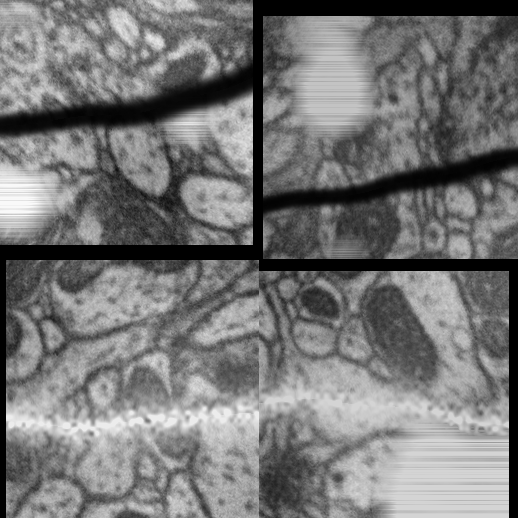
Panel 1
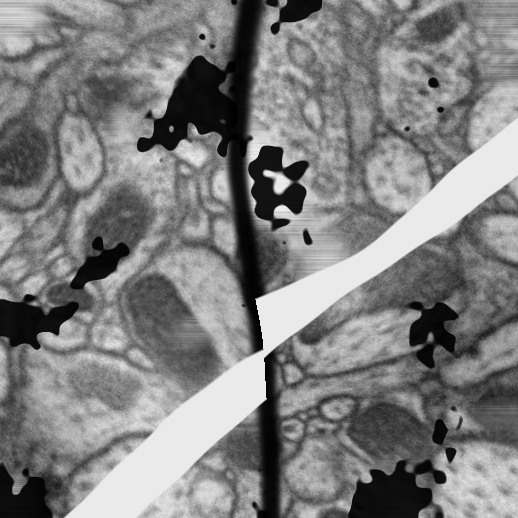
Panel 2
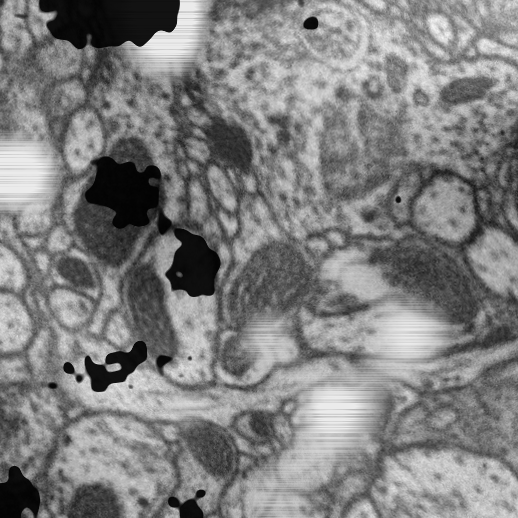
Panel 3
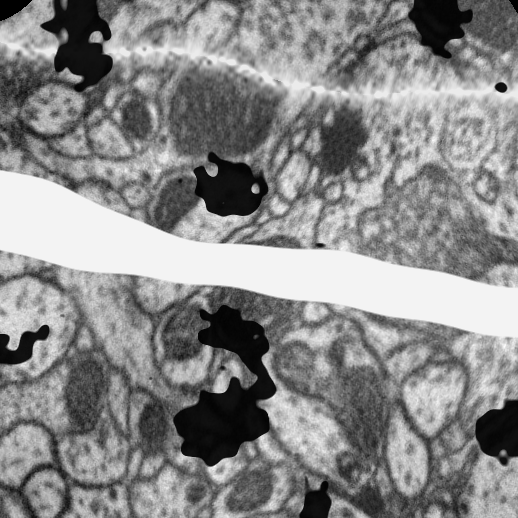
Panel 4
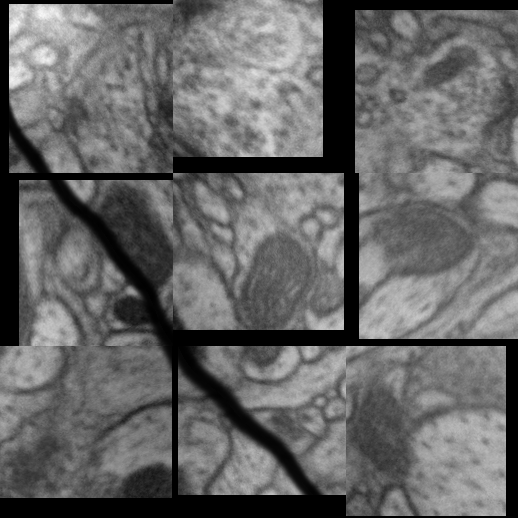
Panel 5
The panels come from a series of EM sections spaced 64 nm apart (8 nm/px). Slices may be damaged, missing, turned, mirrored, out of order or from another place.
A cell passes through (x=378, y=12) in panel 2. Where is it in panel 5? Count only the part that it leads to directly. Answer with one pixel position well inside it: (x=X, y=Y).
(x=402, y=21)

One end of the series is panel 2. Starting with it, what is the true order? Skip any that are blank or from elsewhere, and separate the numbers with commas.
2, 1, 5, 3, 4

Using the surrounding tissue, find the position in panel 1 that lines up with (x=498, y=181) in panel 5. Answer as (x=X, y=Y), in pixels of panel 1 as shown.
(x=191, y=175)

